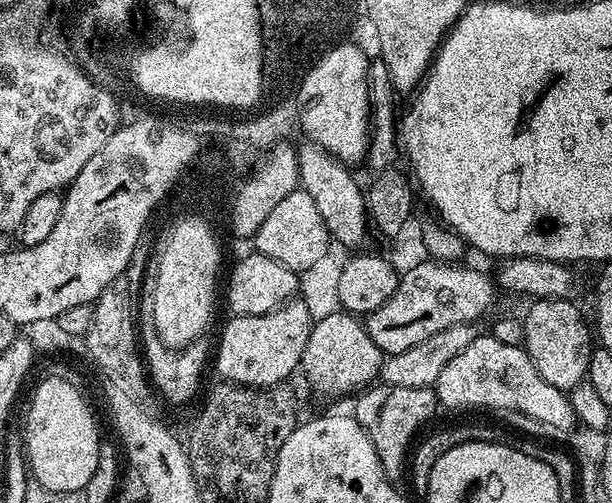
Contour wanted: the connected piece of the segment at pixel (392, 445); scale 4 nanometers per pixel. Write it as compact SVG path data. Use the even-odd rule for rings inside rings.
M378 383L359 392L356 400L358 402L352 409L352 416L360 423L360 427L364 427L368 439L372 439L372 447L376 447L376 455L380 455L380 467L384 467L384 475L398 479L402 468L405 465L407 468L412 442L419 436L418 429L425 430L434 412L439 412L437 392L433 388L392 387Z

